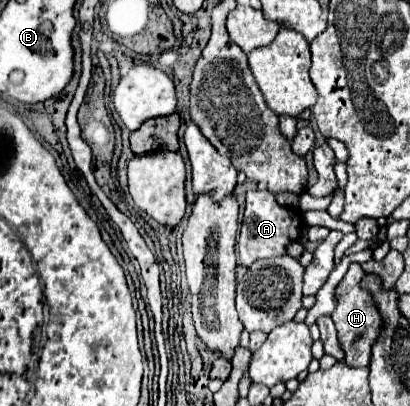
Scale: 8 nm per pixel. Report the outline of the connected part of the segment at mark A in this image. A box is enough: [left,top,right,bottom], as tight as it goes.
[236,191,302,267]

